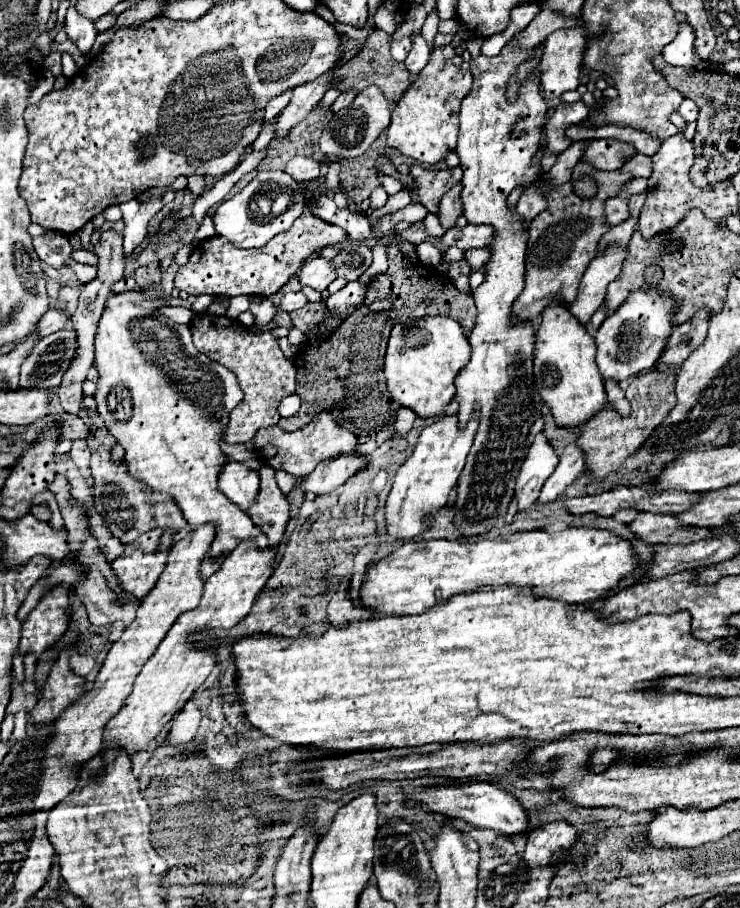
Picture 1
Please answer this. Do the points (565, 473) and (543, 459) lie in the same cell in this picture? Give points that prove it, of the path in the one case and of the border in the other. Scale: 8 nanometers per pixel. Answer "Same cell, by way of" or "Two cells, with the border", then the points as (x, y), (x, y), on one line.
Two cells, with the border (537, 501), (542, 486), (544, 486), (546, 480), (550, 478), (550, 476), (554, 473), (556, 466), (558, 466), (559, 454)

